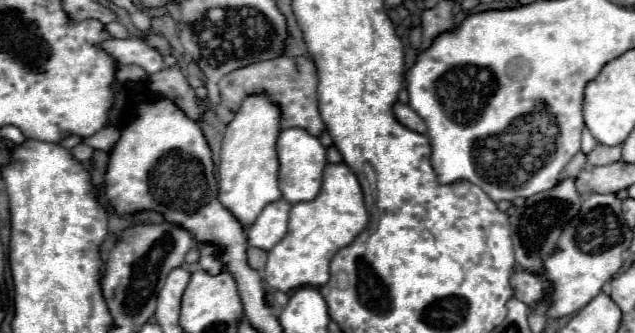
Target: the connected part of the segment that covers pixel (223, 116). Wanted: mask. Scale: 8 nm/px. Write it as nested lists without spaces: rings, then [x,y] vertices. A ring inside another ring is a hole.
[[[284,55],[284,57],[278,57],[274,61],[260,61],[260,63],[248,65],[246,69],[236,69],[234,73],[230,73],[218,81],[222,101],[214,107],[214,113],[222,123],[230,123],[232,117],[236,115],[236,111],[240,109],[242,101],[248,95],[266,93],[268,99],[280,107],[280,127],[282,129],[300,127],[300,129],[306,129],[310,135],[320,137],[320,133],[326,127],[324,127],[322,117],[318,113],[316,85],[318,85],[316,67],[306,57],[286,57]]]

